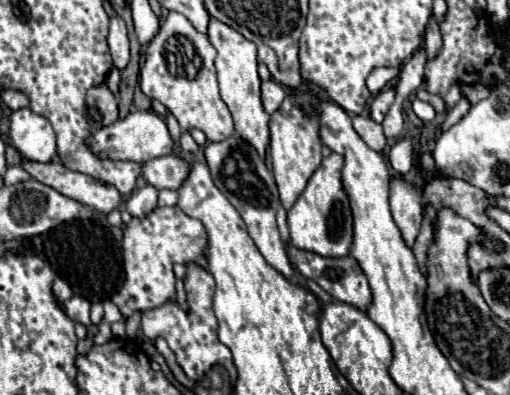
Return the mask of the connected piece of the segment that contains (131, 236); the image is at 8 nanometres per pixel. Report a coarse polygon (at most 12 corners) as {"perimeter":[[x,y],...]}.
{"perimeter":[[178,205],[122,227],[128,319],[176,299],[174,263],[208,267],[208,233]]}

